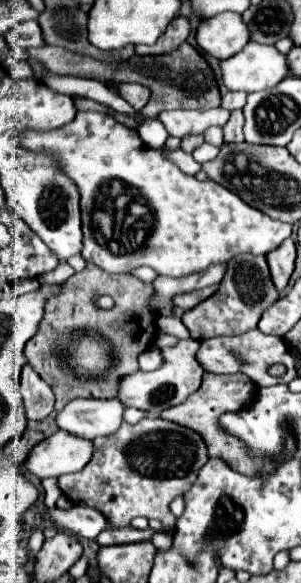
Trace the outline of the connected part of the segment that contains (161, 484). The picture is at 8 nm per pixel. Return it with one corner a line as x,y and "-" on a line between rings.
144,418
138,424
124,422
118,432
106,438
94,440
94,458
74,474
60,476
60,488
66,494
66,498
74,504
92,506
96,510
102,510
110,518
110,524
116,528
128,526
132,518
144,516
144,518
156,518
162,522
164,530
174,530
176,518
170,512
170,502
176,496
182,496
190,490
190,486
196,482
198,470
208,462
208,450
202,440
202,436
186,426
162,420
162,418

